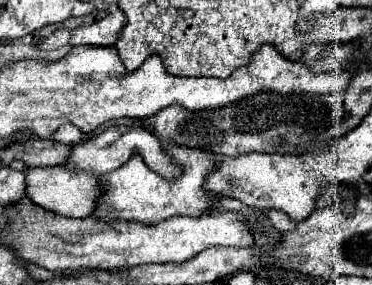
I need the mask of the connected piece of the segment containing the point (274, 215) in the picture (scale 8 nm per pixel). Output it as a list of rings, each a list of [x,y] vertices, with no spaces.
[[[267,209],[267,211],[261,211],[261,215],[271,223],[273,229],[277,229],[279,233],[289,233],[297,227],[297,221],[289,219],[289,215],[285,215],[283,211],[279,209]]]

